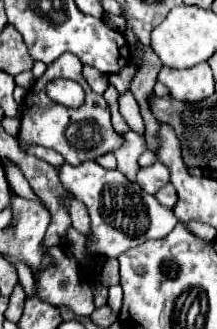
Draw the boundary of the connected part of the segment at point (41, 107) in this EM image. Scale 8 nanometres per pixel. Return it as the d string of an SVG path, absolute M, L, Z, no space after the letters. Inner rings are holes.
M65 52L65 56L59 56L59 60L49 64L45 74L33 82L33 86L25 94L25 102L23 102L23 116L21 116L21 130L19 130L21 148L25 144L39 144L45 148L53 148L65 158L65 162L77 166L81 162L95 160L103 154L115 152L123 146L123 142L125 142L123 136L117 134L111 126L111 112L107 108L105 98L101 94L95 94L89 88L89 84L81 76L81 68L83 68L83 64L79 64L79 58L71 56L71 52ZM55 78L69 78L69 80L79 82L85 90L85 104L81 108L73 110L73 108L65 108L65 106L49 100L49 96L45 94L45 86L47 86L47 82L51 82Z

